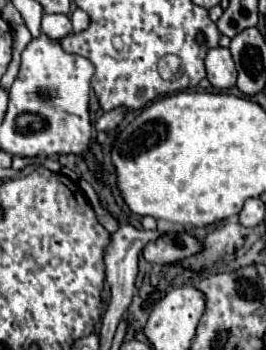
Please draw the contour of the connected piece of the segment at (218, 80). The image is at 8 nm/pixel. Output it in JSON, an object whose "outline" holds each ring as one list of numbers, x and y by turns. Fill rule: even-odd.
{"outline":[[225,47,211,49,205,57,205,65,207,65,207,79,215,89,229,89,235,85,237,71,229,49]]}

